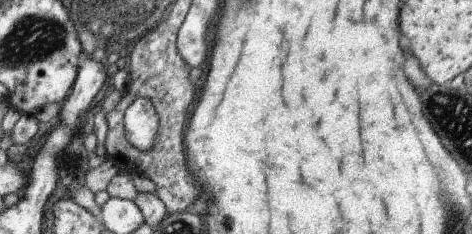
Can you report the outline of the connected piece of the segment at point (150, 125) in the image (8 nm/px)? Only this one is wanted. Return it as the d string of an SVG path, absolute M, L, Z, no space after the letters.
M135 98L123 113L123 132L125 132L125 140L141 150L147 152L153 148L155 144L155 134L157 134L157 114L153 105L147 98Z

